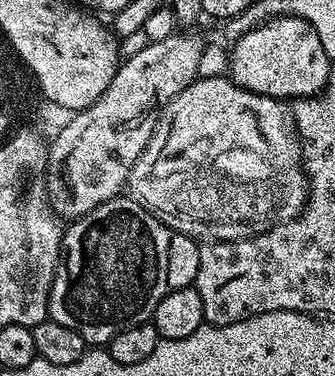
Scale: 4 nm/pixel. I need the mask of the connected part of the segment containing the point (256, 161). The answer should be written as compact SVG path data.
M222 75L194 79L191 85L187 85L167 106L161 108L151 141L129 170L128 194L136 199L139 205L143 205L143 209L147 209L159 221L166 223L172 231L192 235L198 241L232 241L262 235L275 224L286 223L295 218L305 207L305 200L309 198L309 180L305 177L305 166L301 164L301 144L297 142L297 129L293 125L290 108L282 100L243 89L233 82L232 78Z

